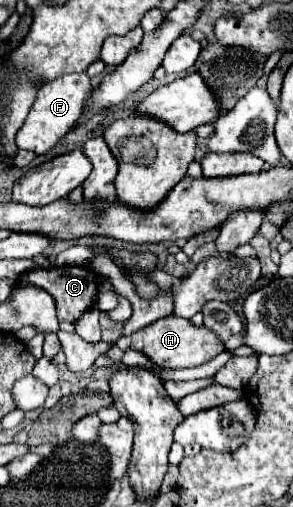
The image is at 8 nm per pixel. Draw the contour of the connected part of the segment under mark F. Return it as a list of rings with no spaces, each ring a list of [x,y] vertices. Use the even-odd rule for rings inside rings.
[[[87,73],[61,75],[61,79],[41,85],[29,117],[21,127],[21,131],[17,133],[19,149],[29,149],[29,151],[35,151],[37,155],[47,153],[59,139],[63,139],[71,129],[75,129],[77,121],[83,117],[83,109],[91,93],[93,93],[93,85]]]

